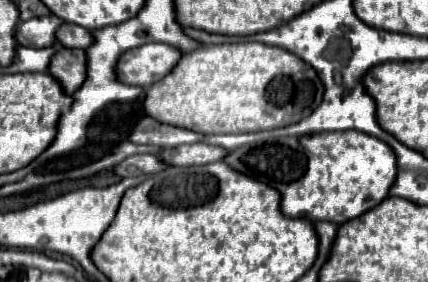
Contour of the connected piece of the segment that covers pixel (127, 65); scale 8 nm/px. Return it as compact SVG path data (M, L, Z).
M160 42L132 48L120 58L116 68L118 78L126 84L146 88L152 82L160 82L160 78L164 78L164 74L176 66L176 58L180 58L180 52Z

